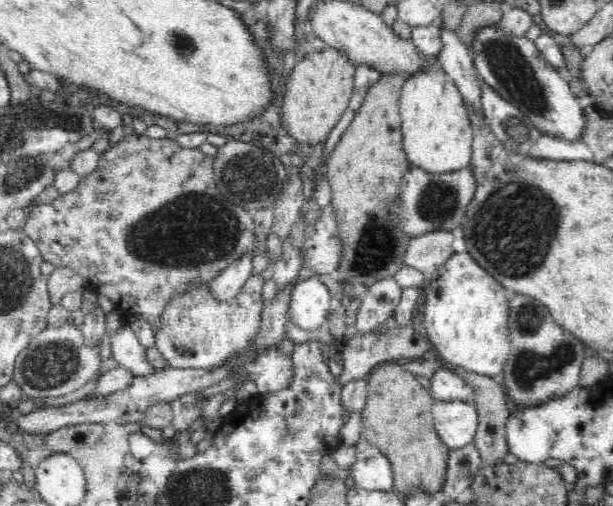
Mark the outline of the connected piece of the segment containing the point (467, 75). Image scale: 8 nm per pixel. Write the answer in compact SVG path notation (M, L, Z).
M441 26L440 37L442 49L437 55L438 62L456 84L465 103L472 106L476 115L483 115L480 79L469 47L458 38L455 30L448 30L446 26Z

